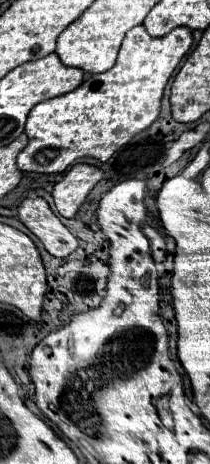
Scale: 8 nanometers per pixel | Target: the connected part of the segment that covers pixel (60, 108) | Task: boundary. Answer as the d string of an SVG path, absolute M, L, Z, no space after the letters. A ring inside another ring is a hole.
M143 26L131 28L125 34L117 64L111 70L89 76L73 92L37 104L29 112L25 124L29 144L17 156L19 170L59 174L85 156L107 162L135 134L147 130L157 120L163 90L191 44L193 32L183 26L163 38L149 36Z

